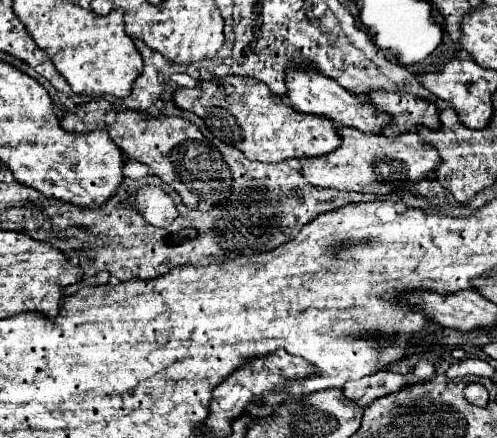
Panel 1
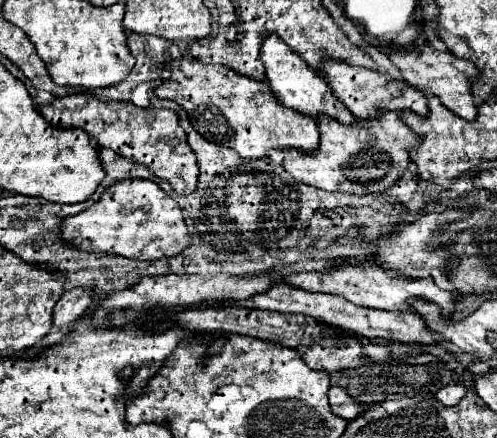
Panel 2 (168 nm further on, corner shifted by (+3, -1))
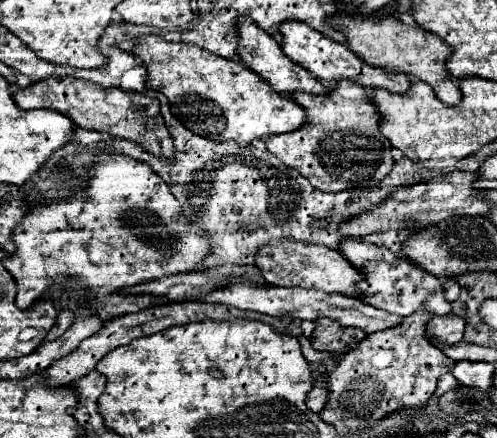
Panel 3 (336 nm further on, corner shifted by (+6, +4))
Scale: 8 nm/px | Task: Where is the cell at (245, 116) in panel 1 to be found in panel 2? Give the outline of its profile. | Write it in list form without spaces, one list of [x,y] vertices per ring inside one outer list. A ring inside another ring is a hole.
[[[184,54],[182,58],[178,58],[170,64],[170,74],[154,90],[154,94],[160,98],[168,98],[168,100],[178,102],[186,110],[194,130],[200,136],[204,136],[208,142],[234,148],[244,158],[262,158],[272,148],[276,148],[276,150],[298,148],[298,150],[310,152],[310,150],[316,150],[316,146],[318,146],[320,134],[318,134],[318,124],[314,118],[308,118],[306,114],[298,114],[296,110],[288,110],[286,106],[282,106],[266,82],[242,76],[242,74],[234,72],[232,68],[222,66],[222,64],[202,64],[200,60]]]

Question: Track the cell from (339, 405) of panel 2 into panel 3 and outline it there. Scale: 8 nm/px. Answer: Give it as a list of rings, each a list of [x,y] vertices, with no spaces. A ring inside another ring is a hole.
[[[313,387],[307,395],[307,407],[315,413],[319,413],[327,403],[327,389],[325,387]]]

